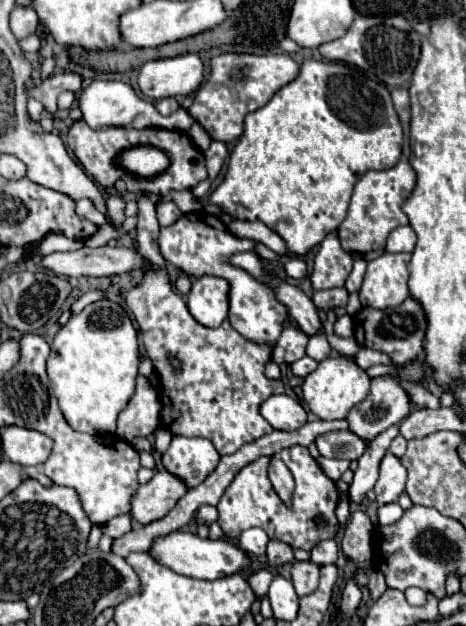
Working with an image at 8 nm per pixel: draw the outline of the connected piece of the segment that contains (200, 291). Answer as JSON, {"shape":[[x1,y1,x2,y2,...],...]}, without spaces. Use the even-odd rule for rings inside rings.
{"shape":[[202,275,194,279,186,301,192,317,204,327,220,327,228,315,228,293,230,283,222,277]]}

